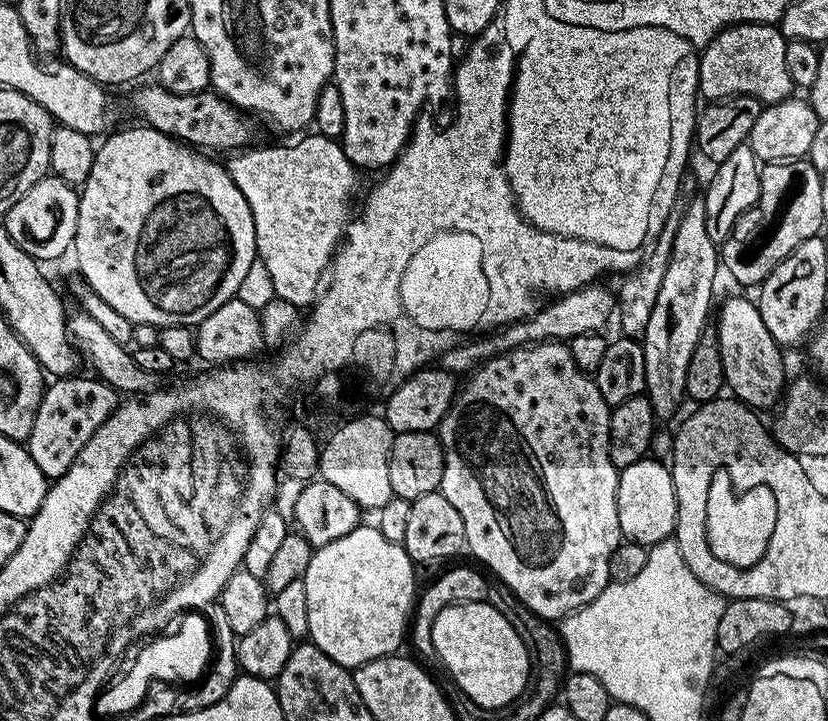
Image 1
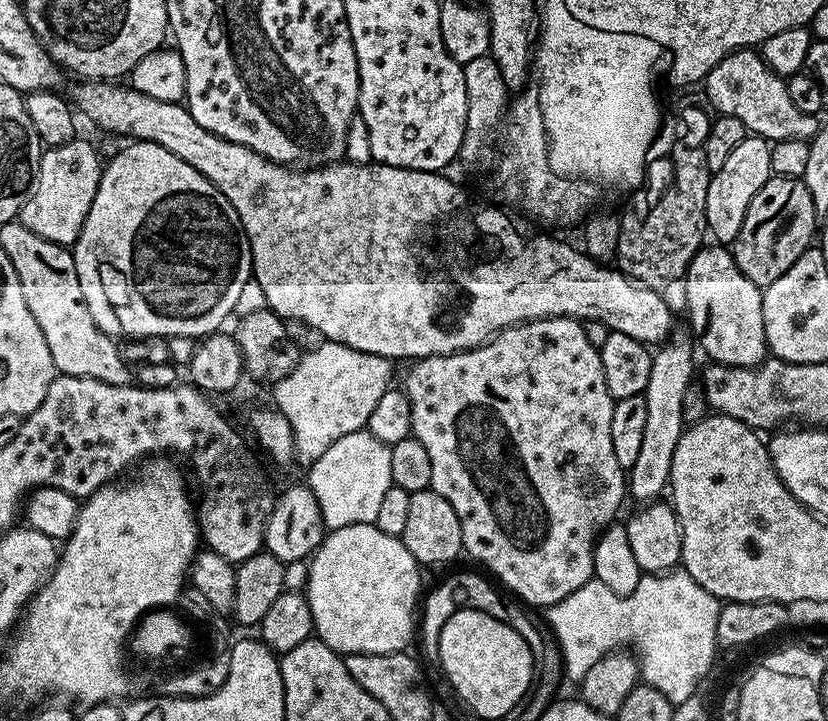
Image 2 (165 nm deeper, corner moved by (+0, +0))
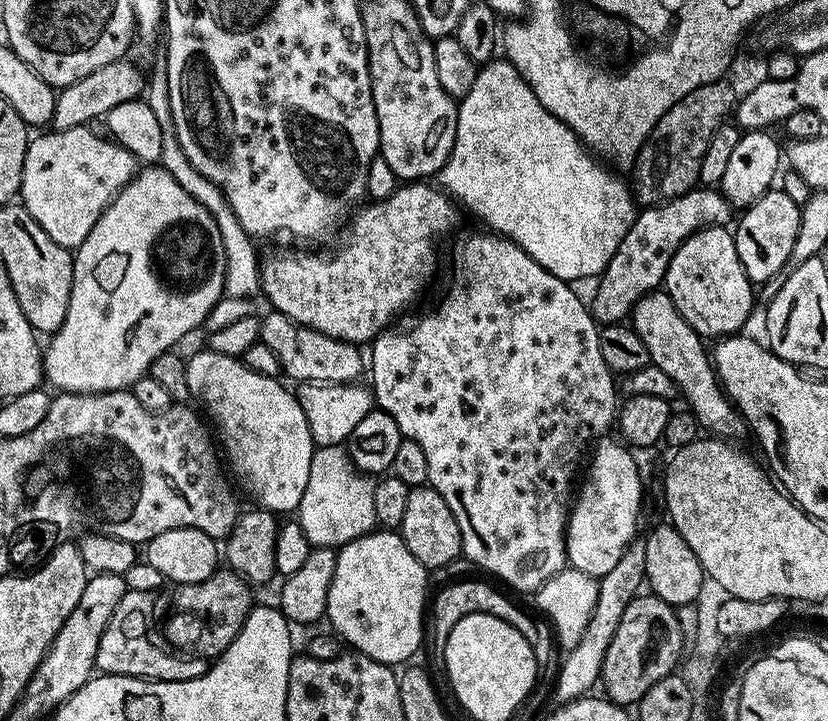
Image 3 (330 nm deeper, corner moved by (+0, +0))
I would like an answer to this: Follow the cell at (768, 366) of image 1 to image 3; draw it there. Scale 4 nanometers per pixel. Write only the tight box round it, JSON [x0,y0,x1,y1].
[663,227,754,338]

